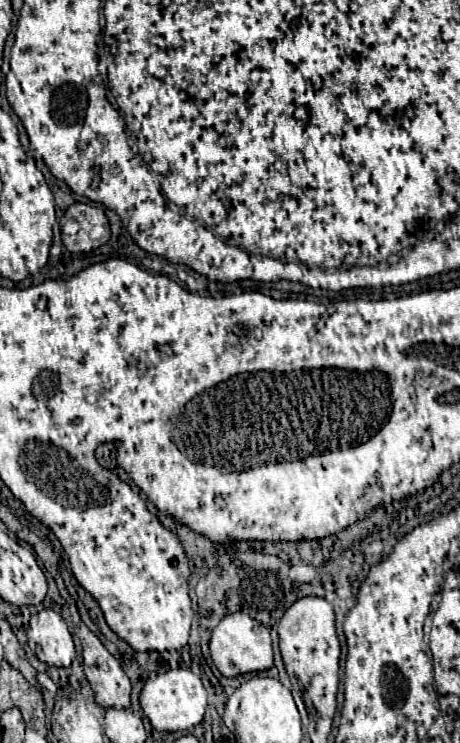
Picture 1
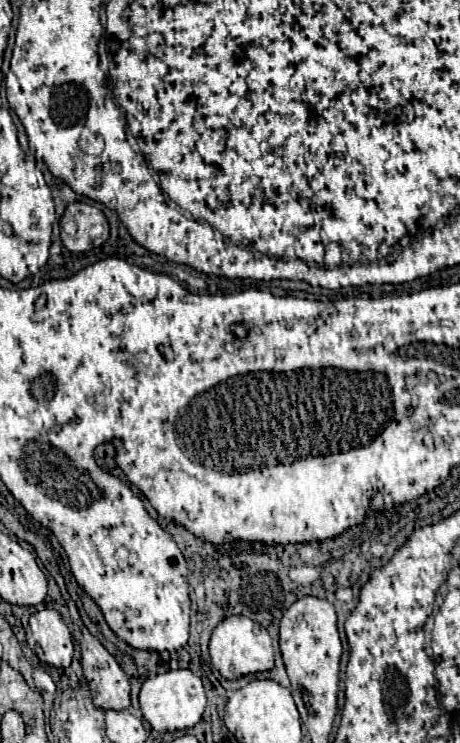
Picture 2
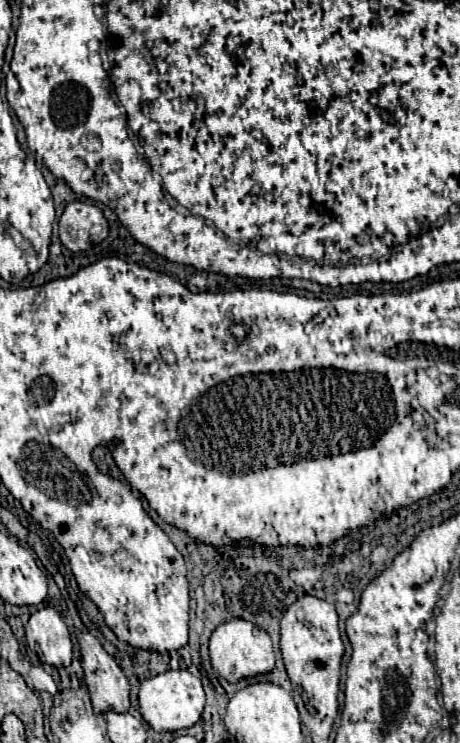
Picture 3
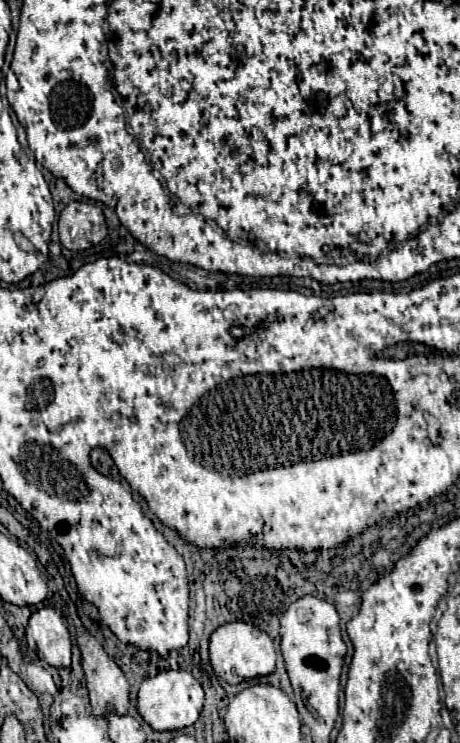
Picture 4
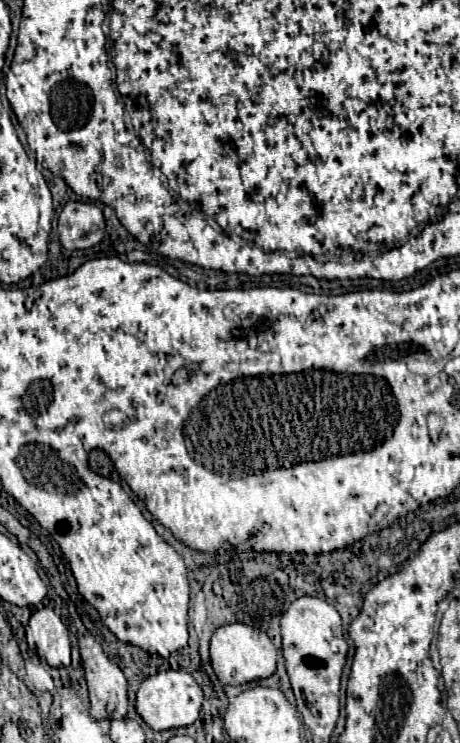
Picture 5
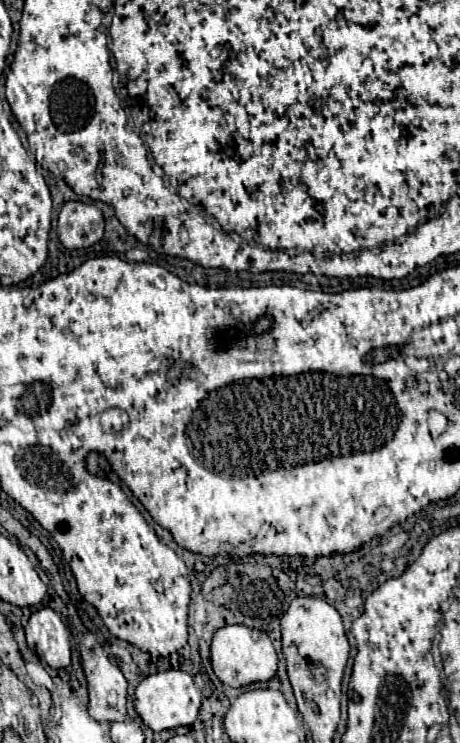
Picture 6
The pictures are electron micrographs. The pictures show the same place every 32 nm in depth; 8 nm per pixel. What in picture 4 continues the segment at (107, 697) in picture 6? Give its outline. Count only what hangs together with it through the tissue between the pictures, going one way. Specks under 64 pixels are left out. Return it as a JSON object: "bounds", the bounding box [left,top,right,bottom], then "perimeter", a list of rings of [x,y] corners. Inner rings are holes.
{"bounds":[77,632,128,716],"perimeter":[[[88,632],[77,637],[80,652],[82,652],[82,668],[86,674],[86,684],[90,692],[90,704],[92,704],[92,714],[94,716],[108,716],[108,714],[118,714],[124,716],[128,712],[128,680],[124,672],[118,668],[118,664],[104,652],[100,642]]]}

